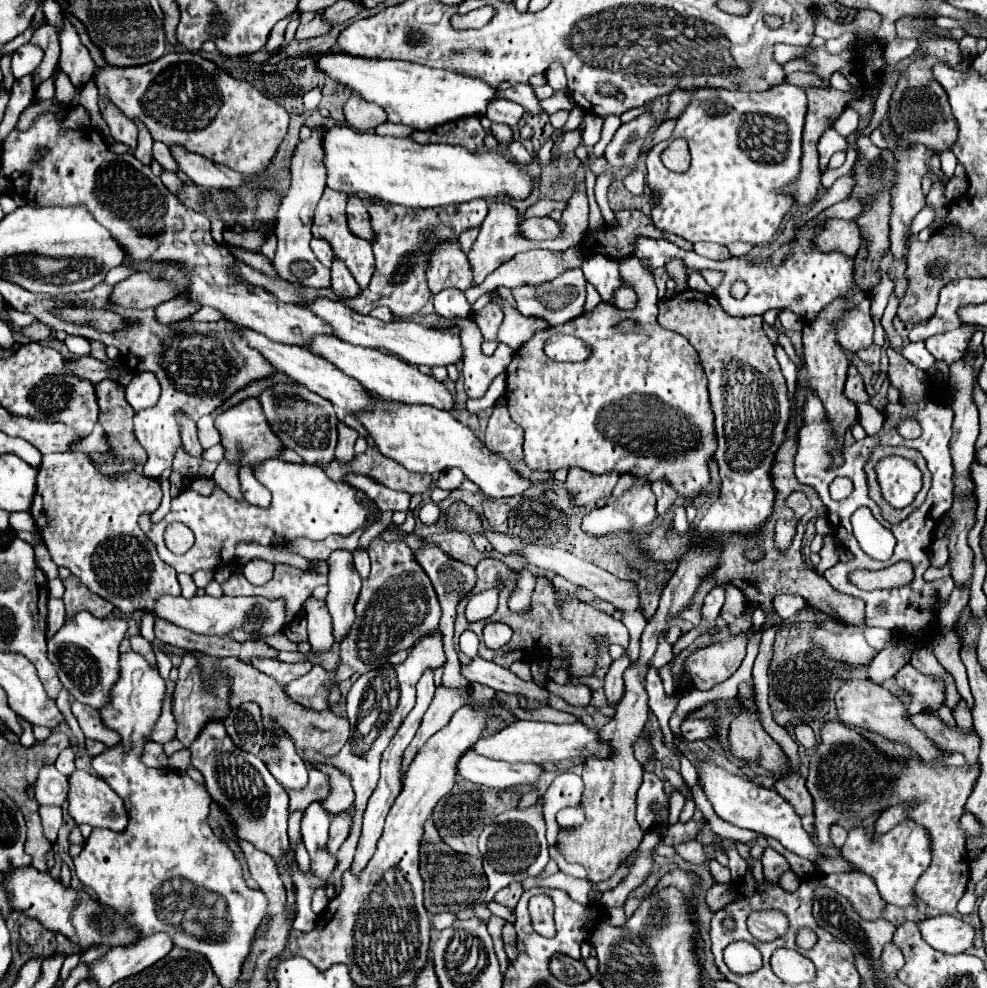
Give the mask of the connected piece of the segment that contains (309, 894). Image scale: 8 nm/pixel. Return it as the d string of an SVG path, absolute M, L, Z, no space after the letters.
M213 719L209 721L201 733L195 737L195 741L189 745L189 751L191 751L191 763L193 767L197 767L203 777L205 777L205 787L207 791L211 793L213 801L221 803L229 815L231 815L231 821L235 823L237 827L237 835L239 839L245 839L249 843L253 843L257 849L269 853L273 859L277 861L285 861L285 867L289 867L289 875L293 879L293 885L295 885L295 891L297 891L297 917L293 921L293 929L297 931L311 931L315 927L315 919L317 915L313 913L311 909L311 899L313 899L313 893L315 889L325 889L331 885L331 875L329 879L317 879L317 875L313 877L311 871L301 871L299 869L299 863L295 861L295 857L289 855L289 841L287 841L287 815L289 815L289 795L287 791L273 779L273 775L269 775L265 763L257 757L257 755L251 755L251 753L245 753L241 749L237 749L233 745L233 741L229 739L229 735L225 733L225 727L223 727L223 721L221 719Z

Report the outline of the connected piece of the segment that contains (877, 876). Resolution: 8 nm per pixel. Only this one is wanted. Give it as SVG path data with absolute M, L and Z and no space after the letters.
M911 819L901 821L889 833L883 833L883 835L873 833L871 837L865 827L853 825L853 827L849 827L847 841L841 847L841 855L849 863L853 863L857 871L873 877L881 897L885 897L887 903L905 908L913 903L917 879L929 867L931 839L929 839L929 831L925 831L925 827L913 823Z

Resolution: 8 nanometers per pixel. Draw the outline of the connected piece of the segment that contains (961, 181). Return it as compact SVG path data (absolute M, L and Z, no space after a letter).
M951 177L945 185L945 197L949 201L961 197L965 191L967 191L967 179L965 177Z

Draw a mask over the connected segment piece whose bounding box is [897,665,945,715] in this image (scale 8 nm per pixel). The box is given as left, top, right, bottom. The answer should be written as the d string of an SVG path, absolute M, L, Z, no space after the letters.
M905 665L897 673L897 683L911 693L909 713L915 715L919 711L937 711L943 703L943 691L945 685L941 681L935 681L933 677L925 677L919 671L915 671L911 665Z

